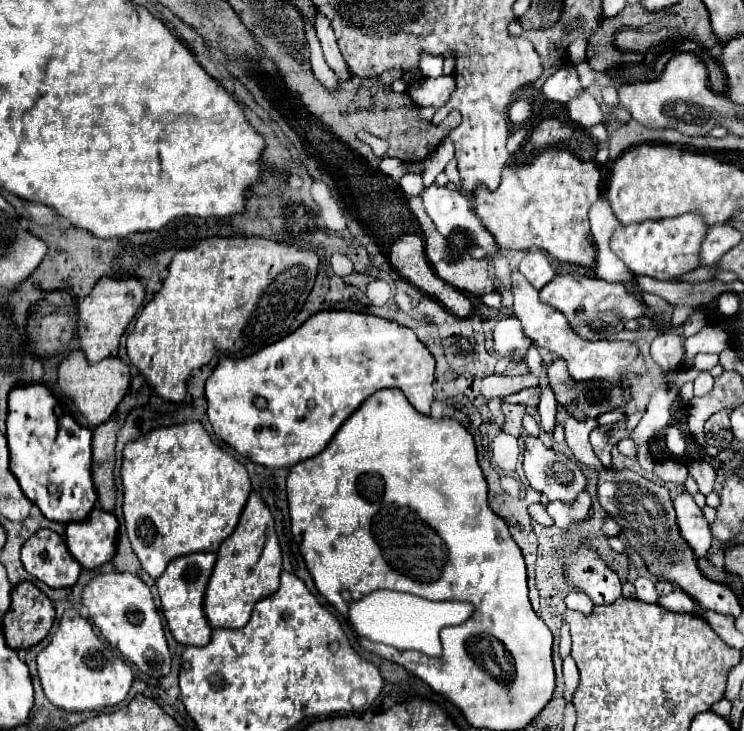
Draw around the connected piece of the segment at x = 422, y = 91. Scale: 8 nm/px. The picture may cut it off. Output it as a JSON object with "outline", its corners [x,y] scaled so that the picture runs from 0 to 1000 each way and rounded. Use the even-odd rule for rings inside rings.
{"outline":[[[590,104],[590,107],[571,107],[571,112],[552,123],[552,134],[563,146],[582,145],[589,149],[595,145],[612,120],[609,104]]]}

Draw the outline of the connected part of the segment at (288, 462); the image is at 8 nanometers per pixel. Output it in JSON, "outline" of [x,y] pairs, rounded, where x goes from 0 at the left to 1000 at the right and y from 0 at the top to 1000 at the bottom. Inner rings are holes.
{"outline":[[[434,424],[421,430],[410,443],[405,443],[397,454],[386,457],[383,462],[378,462],[375,468],[367,468],[364,473],[356,473],[356,479],[348,479],[345,484],[329,487],[329,490],[308,490],[308,487],[297,487],[294,498],[289,501],[286,512],[278,517],[276,525],[276,542],[278,542],[278,569],[286,580],[289,594],[302,602],[310,613],[316,613],[321,621],[329,621],[332,627],[337,627],[340,632],[359,637],[359,640],[391,640],[405,629],[421,627],[426,624],[448,599],[448,594],[456,588],[456,583],[485,555],[485,550],[491,550],[499,539],[504,539],[512,531],[534,531],[539,534],[547,547],[558,555],[558,561],[563,561],[566,566],[577,566],[577,555],[582,547],[582,506],[585,506],[585,490],[579,487],[579,482],[574,479],[574,473],[558,460],[555,451],[536,446],[534,440],[526,440],[520,435],[512,432],[499,432],[499,430],[485,430],[485,427],[469,427],[469,424]],[[343,544],[356,544],[359,547],[359,558],[351,561],[343,555]]]}

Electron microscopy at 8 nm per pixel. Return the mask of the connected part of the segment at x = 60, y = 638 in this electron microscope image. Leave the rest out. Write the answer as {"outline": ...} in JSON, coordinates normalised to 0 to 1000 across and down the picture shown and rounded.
{"outline":[[[101,832],[85,837],[77,865],[50,897],[50,911],[60,952],[69,963],[90,974],[155,966],[168,958],[179,933],[176,914],[149,892],[149,886],[128,867],[122,851]]]}

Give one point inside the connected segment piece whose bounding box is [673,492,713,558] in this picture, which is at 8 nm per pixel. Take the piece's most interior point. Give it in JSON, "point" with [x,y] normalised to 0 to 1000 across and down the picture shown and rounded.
{"point":[931,721]}

